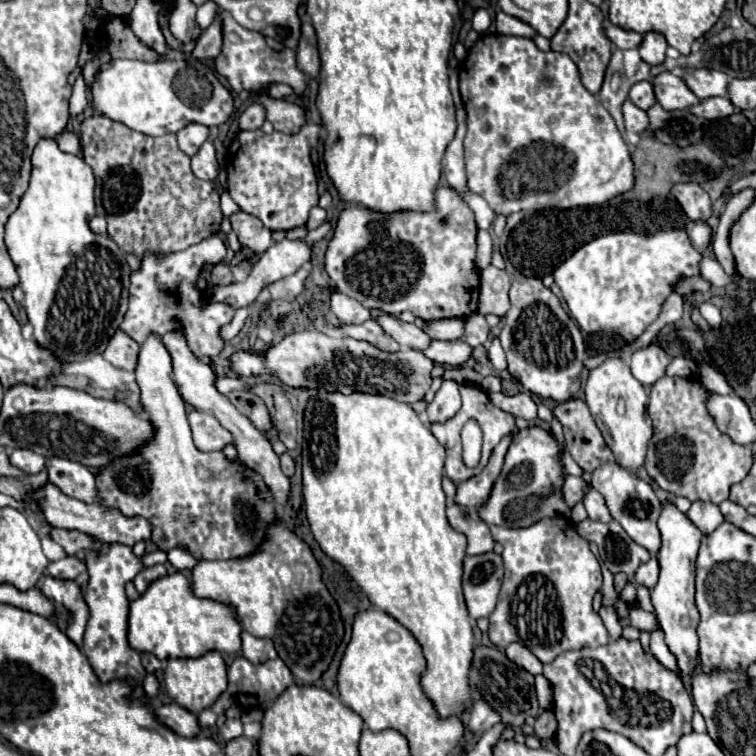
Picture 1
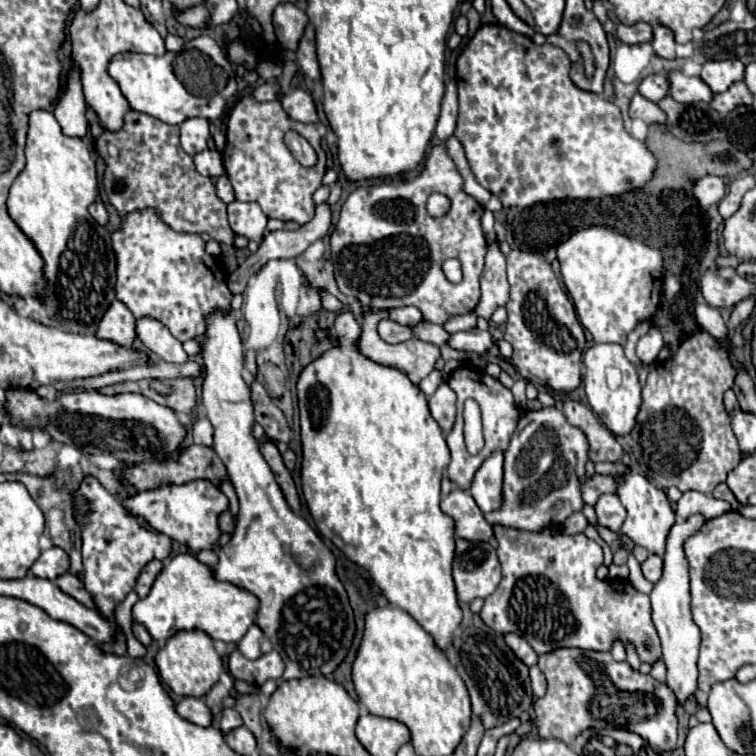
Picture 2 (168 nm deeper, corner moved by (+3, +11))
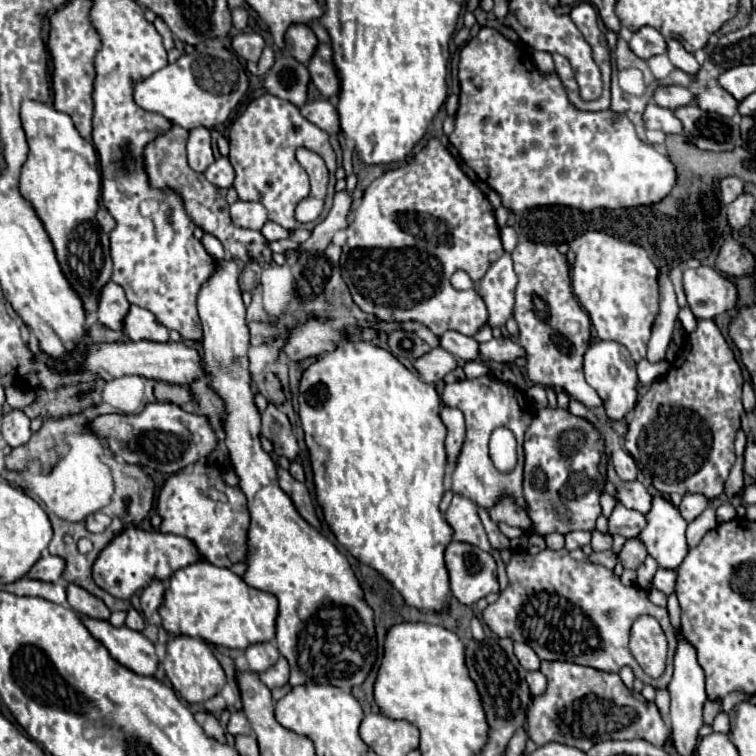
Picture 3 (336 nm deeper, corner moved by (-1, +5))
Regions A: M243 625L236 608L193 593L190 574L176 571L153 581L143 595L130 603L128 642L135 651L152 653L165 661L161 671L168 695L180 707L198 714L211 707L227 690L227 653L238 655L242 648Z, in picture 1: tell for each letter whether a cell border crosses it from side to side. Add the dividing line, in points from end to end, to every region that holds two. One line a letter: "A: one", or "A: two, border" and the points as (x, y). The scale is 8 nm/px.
A: two, border (224, 656), (215, 649), (208, 650), (198, 656), (170, 658), (165, 662)

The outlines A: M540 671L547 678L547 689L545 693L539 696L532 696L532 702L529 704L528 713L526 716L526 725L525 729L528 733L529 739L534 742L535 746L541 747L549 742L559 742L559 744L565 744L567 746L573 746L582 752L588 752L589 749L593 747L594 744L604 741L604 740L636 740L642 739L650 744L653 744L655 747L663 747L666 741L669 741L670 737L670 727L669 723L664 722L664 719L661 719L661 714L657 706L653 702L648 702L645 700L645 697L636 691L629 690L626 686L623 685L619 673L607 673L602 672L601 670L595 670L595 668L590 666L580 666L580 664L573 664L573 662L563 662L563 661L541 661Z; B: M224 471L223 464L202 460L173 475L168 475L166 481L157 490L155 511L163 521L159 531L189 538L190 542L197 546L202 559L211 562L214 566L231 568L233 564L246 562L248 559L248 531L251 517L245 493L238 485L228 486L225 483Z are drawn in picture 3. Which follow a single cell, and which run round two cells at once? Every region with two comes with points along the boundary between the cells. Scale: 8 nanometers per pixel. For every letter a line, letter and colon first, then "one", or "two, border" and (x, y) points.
A: one
B: one

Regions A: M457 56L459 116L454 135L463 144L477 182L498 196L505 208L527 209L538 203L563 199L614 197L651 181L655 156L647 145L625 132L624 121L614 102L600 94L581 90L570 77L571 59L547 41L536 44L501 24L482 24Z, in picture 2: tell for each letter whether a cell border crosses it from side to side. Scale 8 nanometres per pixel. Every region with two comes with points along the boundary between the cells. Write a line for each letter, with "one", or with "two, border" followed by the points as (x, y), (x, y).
A: one

